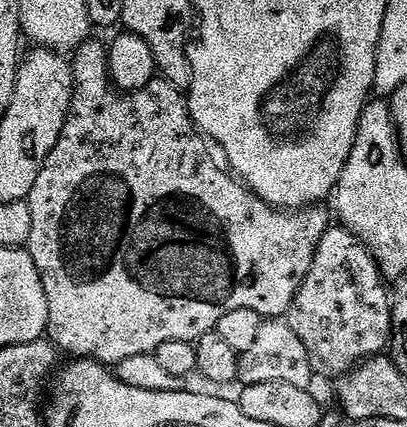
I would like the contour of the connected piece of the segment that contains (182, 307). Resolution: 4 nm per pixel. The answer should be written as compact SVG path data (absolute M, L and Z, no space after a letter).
M88 39L74 50L71 70L75 76L75 90L63 128L63 138L57 143L57 147L53 147L49 159L45 159L45 167L41 167L37 183L33 183L33 191L29 191L26 199L29 212L33 215L33 232L30 233L25 248L31 254L45 287L45 299L49 307L46 336L51 344L56 350L63 352L64 349L65 352L72 353L72 358L90 359L108 367L118 367L122 361L133 355L154 354L155 349L161 347L161 343L198 342L205 334L214 333L217 323L221 323L221 319L225 319L229 311L248 309L257 311L257 315L265 319L282 318L291 309L305 275L309 275L313 255L329 227L326 211L323 207L284 211L265 203L242 180L236 179L222 164L219 166L215 162L214 155L207 150L208 142L198 132L193 131L184 90L168 81L156 79L136 93L120 95L109 84L107 49L95 40Z

